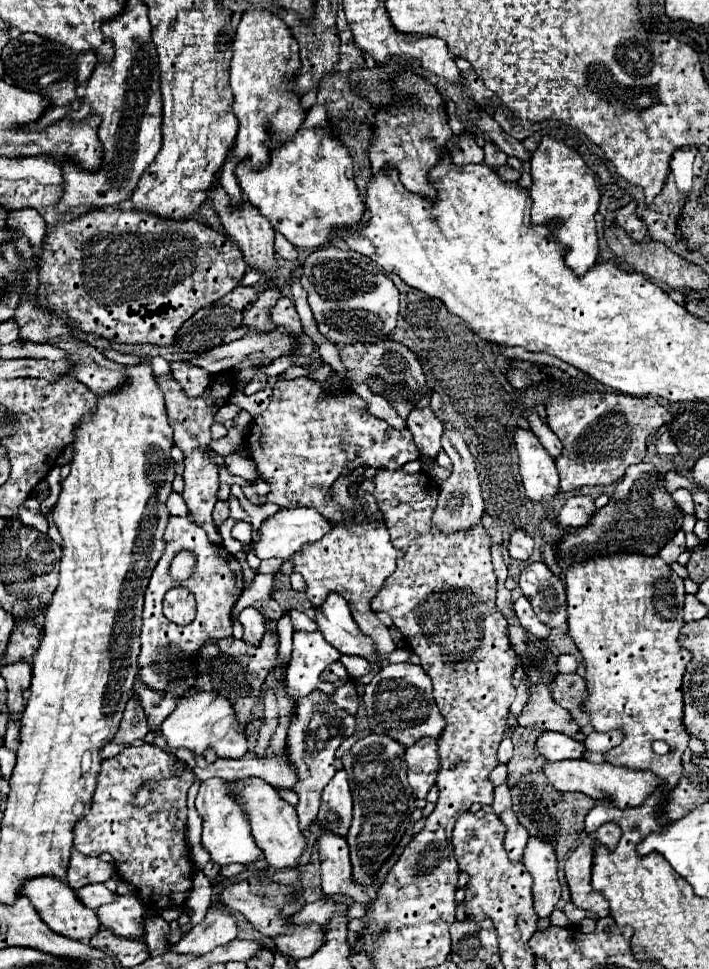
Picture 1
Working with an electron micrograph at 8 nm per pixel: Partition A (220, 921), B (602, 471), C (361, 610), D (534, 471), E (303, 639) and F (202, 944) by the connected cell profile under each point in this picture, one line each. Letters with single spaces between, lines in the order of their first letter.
A F
B
C
D
E

